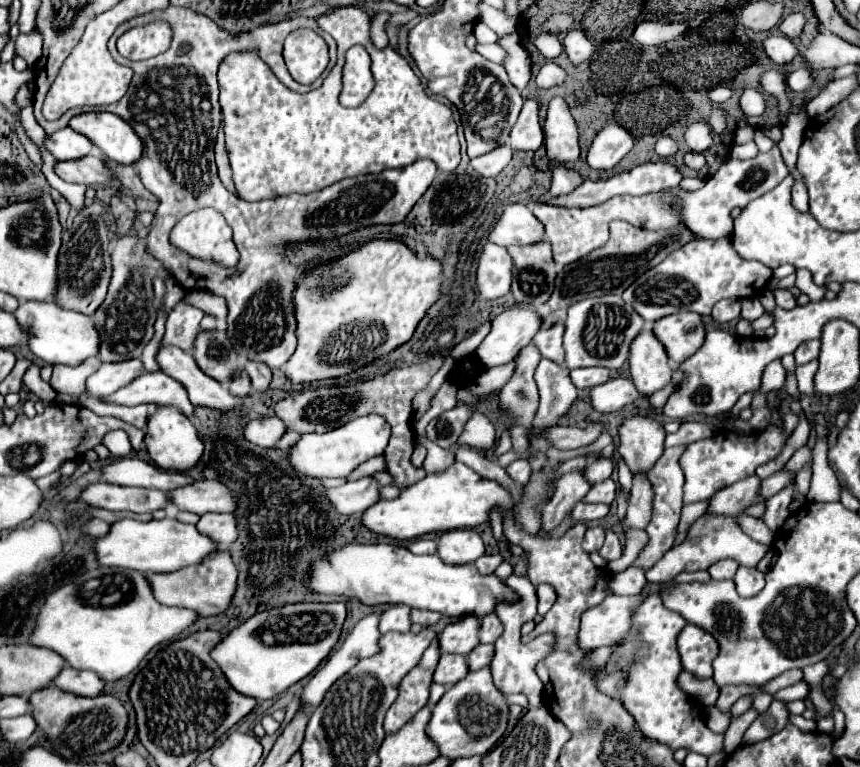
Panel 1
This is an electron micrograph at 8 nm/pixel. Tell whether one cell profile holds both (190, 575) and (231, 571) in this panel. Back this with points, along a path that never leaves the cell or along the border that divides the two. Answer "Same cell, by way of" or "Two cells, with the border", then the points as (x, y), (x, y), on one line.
Same cell, by way of (217, 589)

